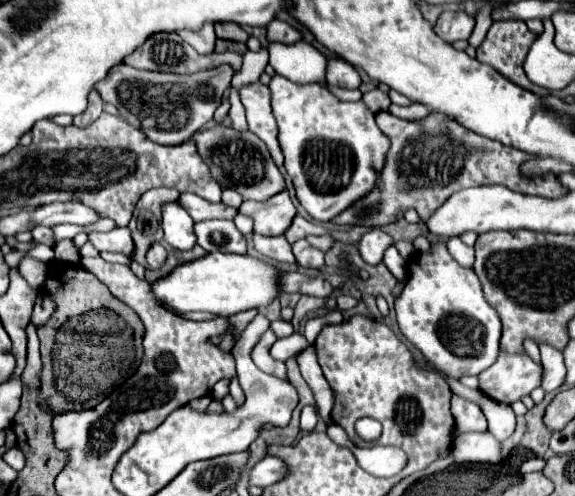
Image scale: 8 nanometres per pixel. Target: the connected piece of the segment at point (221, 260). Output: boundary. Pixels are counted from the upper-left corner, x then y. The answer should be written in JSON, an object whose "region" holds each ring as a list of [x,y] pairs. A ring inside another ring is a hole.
{"region":[[[210,252],[176,266],[168,276],[152,282],[152,294],[162,306],[188,320],[206,320],[206,312],[212,316],[232,316],[248,308],[270,304],[278,294],[276,274],[272,266],[248,254]]]}

